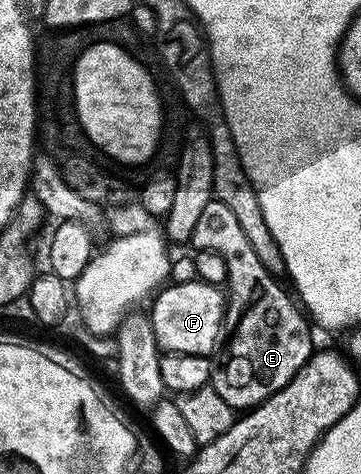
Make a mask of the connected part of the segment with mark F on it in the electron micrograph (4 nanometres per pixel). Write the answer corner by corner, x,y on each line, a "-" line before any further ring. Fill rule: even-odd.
199,279
192,281
180,281
177,285
168,283
155,294
151,302
152,311
150,318
157,337
159,348
165,353
186,353
188,355
202,355
212,357
217,352
218,342
222,337
224,328
224,306
226,304
226,293
221,286
211,285

